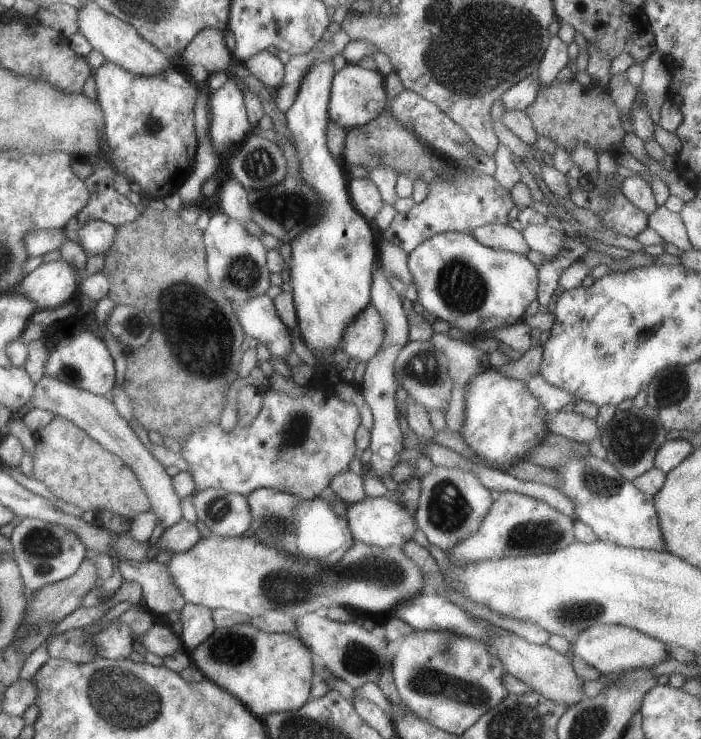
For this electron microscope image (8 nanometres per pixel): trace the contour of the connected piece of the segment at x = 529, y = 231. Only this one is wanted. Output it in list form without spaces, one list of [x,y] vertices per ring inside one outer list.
[[[546,223],[526,226],[521,233],[528,246],[532,250],[544,254],[546,259],[556,258],[560,254],[560,250],[564,248],[567,239],[567,235],[562,229],[556,230]]]

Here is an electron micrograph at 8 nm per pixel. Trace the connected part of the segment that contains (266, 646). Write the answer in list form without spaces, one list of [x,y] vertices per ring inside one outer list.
[[[251,623],[215,627],[214,632],[190,652],[190,656],[205,678],[231,692],[261,720],[265,715],[302,708],[311,699],[316,681],[314,654],[298,637],[269,633]]]

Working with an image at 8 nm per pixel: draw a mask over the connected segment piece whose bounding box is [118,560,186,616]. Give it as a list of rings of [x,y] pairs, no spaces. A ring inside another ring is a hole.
[[[121,560],[118,570],[124,581],[137,582],[143,588],[144,606],[158,616],[181,612],[186,604],[182,592],[174,586],[166,564],[157,561]]]

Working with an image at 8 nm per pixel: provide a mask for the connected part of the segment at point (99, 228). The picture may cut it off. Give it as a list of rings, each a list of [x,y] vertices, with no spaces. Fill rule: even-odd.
[[[101,220],[90,221],[77,231],[78,240],[88,257],[108,252],[116,238],[116,227]]]

